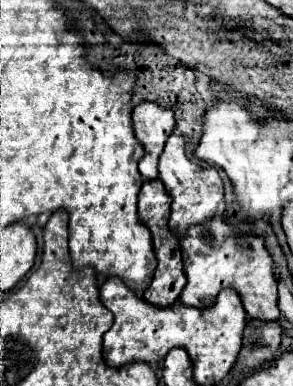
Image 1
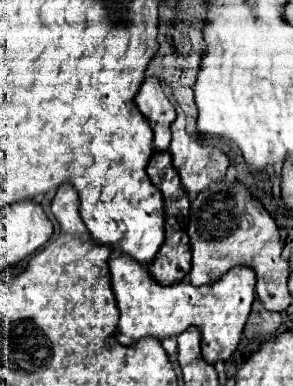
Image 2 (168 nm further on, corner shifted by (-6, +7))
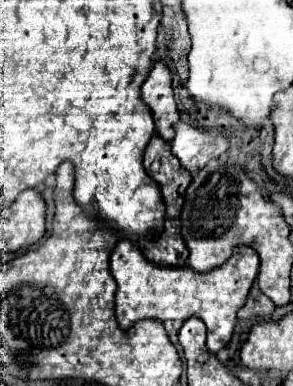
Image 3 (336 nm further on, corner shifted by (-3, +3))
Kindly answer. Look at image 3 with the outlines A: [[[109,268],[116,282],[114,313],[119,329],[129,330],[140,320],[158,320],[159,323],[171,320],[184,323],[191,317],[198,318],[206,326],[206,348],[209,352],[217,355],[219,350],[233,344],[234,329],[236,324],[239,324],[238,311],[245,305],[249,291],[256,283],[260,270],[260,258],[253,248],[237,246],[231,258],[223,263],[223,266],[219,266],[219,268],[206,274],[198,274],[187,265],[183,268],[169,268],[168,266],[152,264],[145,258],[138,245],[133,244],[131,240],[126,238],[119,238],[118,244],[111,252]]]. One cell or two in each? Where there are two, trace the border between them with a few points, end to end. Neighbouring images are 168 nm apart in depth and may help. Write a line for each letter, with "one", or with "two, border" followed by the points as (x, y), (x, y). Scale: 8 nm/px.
A: one

